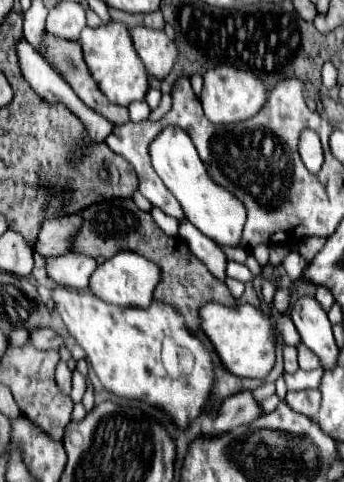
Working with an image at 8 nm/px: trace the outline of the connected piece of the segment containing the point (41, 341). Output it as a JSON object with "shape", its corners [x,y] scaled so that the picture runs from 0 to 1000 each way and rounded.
{"shape":[[[102,680],[102,685],[90,685],[90,710],[113,726],[142,726],[142,722],[166,726],[172,718],[183,718],[177,697],[148,680]]]}

